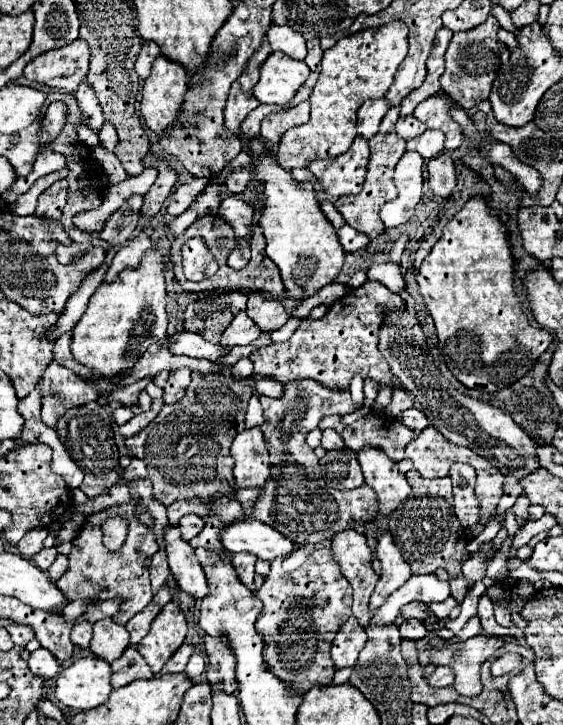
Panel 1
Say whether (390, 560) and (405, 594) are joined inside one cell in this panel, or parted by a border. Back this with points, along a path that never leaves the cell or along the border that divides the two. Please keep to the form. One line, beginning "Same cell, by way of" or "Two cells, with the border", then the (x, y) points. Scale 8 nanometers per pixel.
Two cells, with the border (377, 616), (378, 609), (383, 605), (383, 602), (386, 602), (386, 599), (392, 593), (396, 593), (412, 575)

